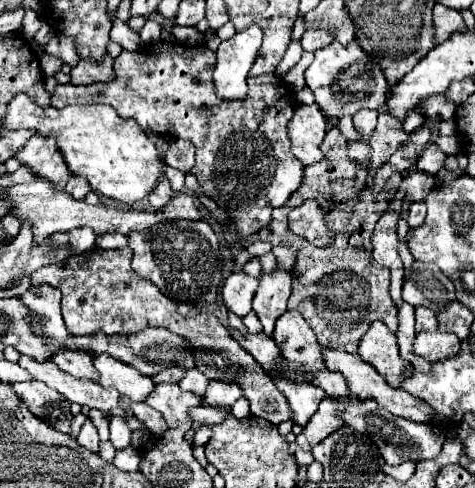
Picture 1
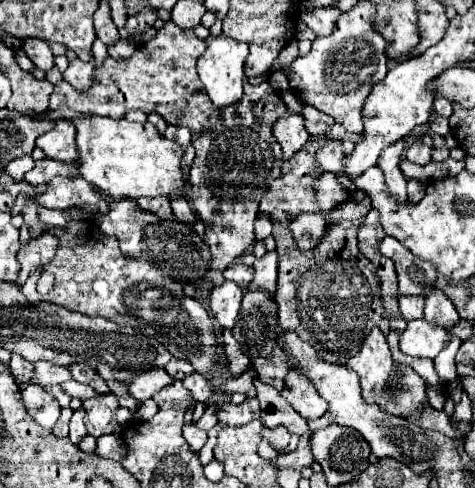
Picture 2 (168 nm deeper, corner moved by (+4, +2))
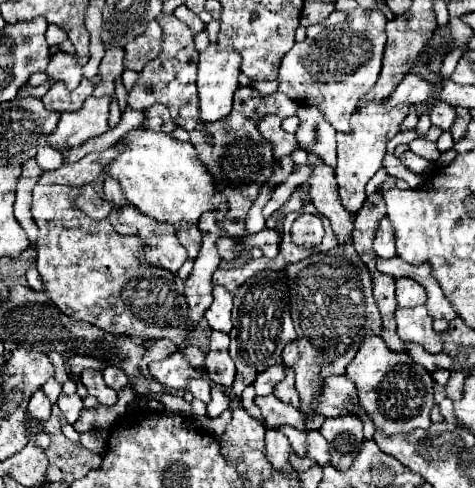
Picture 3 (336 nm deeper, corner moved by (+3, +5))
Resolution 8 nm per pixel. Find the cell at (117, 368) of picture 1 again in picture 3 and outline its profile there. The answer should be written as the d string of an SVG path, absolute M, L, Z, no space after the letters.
M176 351L164 361L154 361L148 365L148 371L152 377L156 377L162 385L172 387L172 389L186 389L188 379L194 375L200 375L202 369L194 369L186 365L186 359L182 359L182 353Z

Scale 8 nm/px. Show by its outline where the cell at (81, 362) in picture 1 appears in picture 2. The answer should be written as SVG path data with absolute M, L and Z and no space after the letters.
M73 364L69 366L73 378L77 382L83 382L83 384L89 384L93 386L93 390L97 390L97 394L109 394L109 388L105 384L105 380L91 368L91 366L83 366L83 364Z

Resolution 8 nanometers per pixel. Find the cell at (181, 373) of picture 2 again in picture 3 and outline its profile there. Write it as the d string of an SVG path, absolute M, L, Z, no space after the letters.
M186 345L184 349L182 349L182 355L186 357L186 361L192 365L192 367L200 367L202 365L202 361L204 361L204 353L202 353L202 349L200 347L194 347L194 345Z

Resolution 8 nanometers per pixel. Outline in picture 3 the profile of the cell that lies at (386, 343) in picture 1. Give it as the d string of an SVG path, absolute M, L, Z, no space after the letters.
M380 335L364 339L354 361L346 369L346 377L356 383L360 405L368 411L376 429L382 433L396 435L418 427L430 427L430 409L434 407L430 373L422 365L414 363L410 355L390 351Z

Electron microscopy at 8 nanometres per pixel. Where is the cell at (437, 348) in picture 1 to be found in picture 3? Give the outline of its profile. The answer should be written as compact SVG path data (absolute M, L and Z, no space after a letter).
M426 307L414 309L396 309L396 323L398 323L398 337L404 343L418 343L430 353L440 353L444 349L442 335L434 331L432 317L428 315Z

